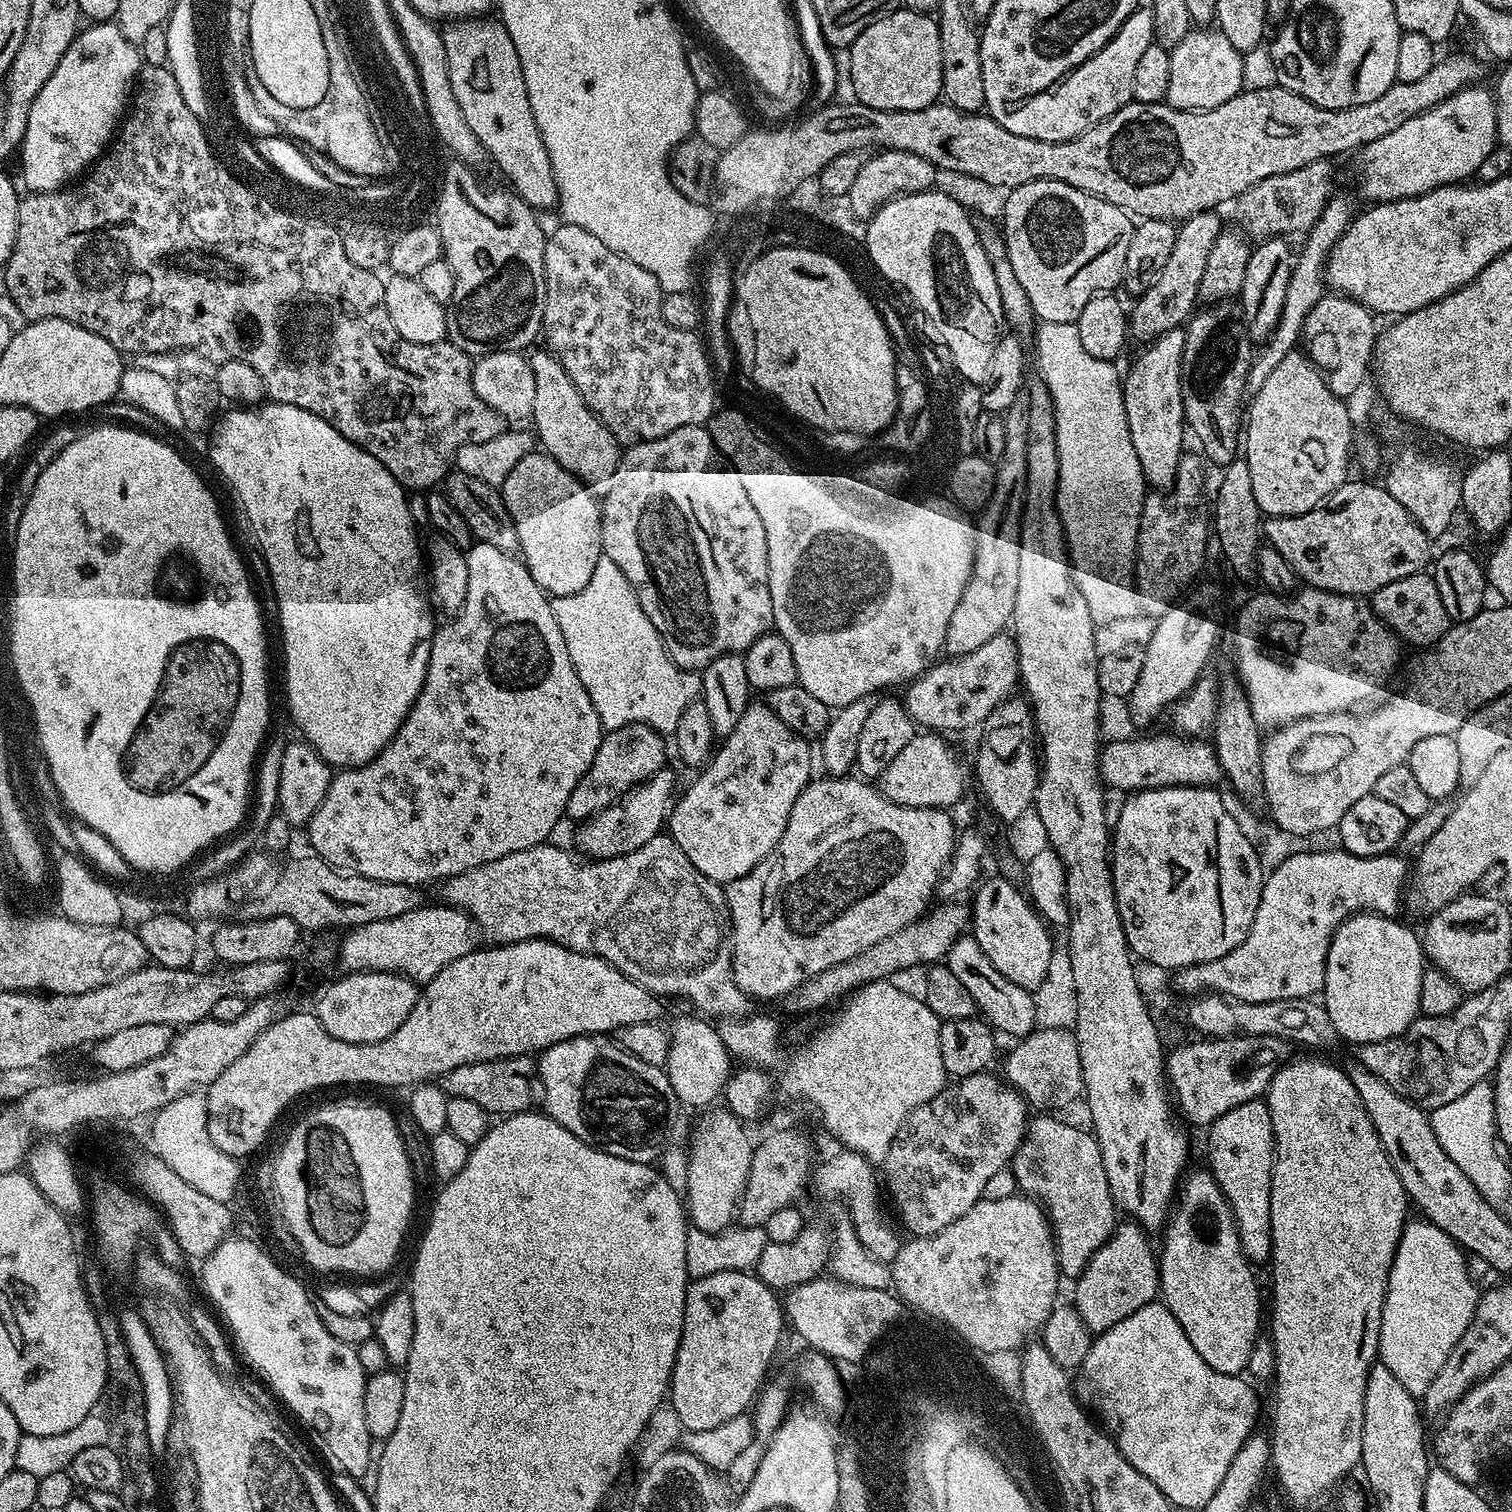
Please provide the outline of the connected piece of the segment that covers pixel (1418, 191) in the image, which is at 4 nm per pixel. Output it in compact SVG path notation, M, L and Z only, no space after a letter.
M1484 86L1461 88L1442 103L1418 114L1418 118L1402 122L1398 130L1385 134L1383 138L1378 138L1378 142L1370 142L1364 147L1358 156L1364 163L1360 168L1360 192L1368 202L1389 204L1392 200L1409 200L1447 184L1471 181L1479 173L1482 162L1486 162L1488 155L1498 147L1496 97L1489 89L1487 92L1480 87Z

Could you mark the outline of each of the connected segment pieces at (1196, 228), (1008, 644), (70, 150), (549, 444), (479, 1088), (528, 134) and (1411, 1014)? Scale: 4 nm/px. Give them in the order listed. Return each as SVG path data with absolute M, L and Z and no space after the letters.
M1215 211L1194 214L1177 227L1174 250L1170 253L1166 266L1162 266L1162 274L1154 278L1154 282L1147 290L1139 293L1137 300L1140 301L1130 308L1128 331L1133 341L1156 340L1162 334L1181 327L1193 315L1200 297L1202 273L1206 270L1206 261L1209 260L1210 250L1214 250L1214 242L1222 231L1222 225L1216 215Z
M1001 634L978 646L978 650L970 650L970 654L933 663L928 671L907 685L908 693L902 696L902 703L913 725L921 729L937 734L964 732L975 724L976 727L983 725L984 719L1015 693L1012 692L1015 688L1017 691L1019 679L1015 639L1011 635Z
M96 22L77 32L66 54L62 54L62 62L58 62L54 74L50 74L50 82L38 90L34 106L30 106L24 143L18 149L20 168L24 171L24 184L29 193L57 192L59 188L75 181L104 155L125 115L130 89L139 77L141 67L139 47L126 39L115 22Z
M533 351L530 356L534 370L534 410L530 420L536 423L535 439L539 447L552 456L554 462L558 462L558 466L566 469L571 476L577 476L583 484L607 485L620 461L621 445L616 443L605 424L588 409L562 362L558 362L551 351L543 351Z
M531 1055L474 1062L447 1072L442 1078L442 1087L449 1096L470 1098L470 1102L482 1106L482 1110L490 1114L526 1112L538 1100L538 1064Z
M478 18L464 20L443 29L446 58L450 66L450 86L454 86L454 98L466 114L466 123L470 130L478 134L485 153L500 167L500 172L509 180L511 191L527 202L534 210L557 207L558 186L554 182L554 170L550 166L550 154L546 154L546 142L534 122L534 110L530 110L530 98L526 94L526 82L522 78L522 62L518 62L518 50L514 50L514 38L506 26L496 18Z
M1357 914L1344 921L1341 928L1336 931L1334 938L1330 942L1330 950L1326 958L1326 978L1322 989L1322 1003L1330 1014L1332 1031L1337 1037L1349 1040L1352 1046L1369 1044L1370 1042L1382 1042L1395 1036L1400 1036L1407 1028L1420 1016L1420 991L1422 990L1422 974L1426 967L1426 957L1424 955L1424 945L1421 937L1416 936L1404 924L1399 924L1399 919L1389 918L1379 914Z

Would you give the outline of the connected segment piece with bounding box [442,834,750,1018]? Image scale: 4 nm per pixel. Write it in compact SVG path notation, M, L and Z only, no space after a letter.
M671 835L655 836L650 838L650 842L646 842L646 846L638 846L638 850L630 850L630 854L622 854L605 860L585 858L575 851L567 852L566 849L559 848L558 845L552 843L545 842L538 846L530 846L530 850L518 850L514 854L506 854L506 858L498 858L494 862L486 862L474 870L466 870L457 876L449 876L442 884L442 888L444 888L443 903L454 908L461 908L476 923L479 935L483 939L485 936L488 939L485 941L489 945L514 944L517 940L552 940L554 943L562 945L563 948L569 948L587 956L597 956L598 959L617 968L622 975L629 976L635 984L642 986L657 998L681 996L682 999L689 1000L700 1011L697 1013L703 1014L705 1017L744 1018L749 1015L750 998L734 982L732 973L732 945L730 943L732 920L728 917L728 898L725 889L710 878L706 878L698 870L694 870L690 858L686 858L686 854L682 854L682 850L674 843Z

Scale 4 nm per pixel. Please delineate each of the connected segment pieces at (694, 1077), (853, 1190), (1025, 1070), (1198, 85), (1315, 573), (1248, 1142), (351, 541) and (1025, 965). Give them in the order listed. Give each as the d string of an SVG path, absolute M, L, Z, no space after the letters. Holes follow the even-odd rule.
M696 1019L700 1020L680 1020L676 1025L671 1025L672 1045L668 1051L666 1071L677 1101L681 1105L703 1109L711 1105L711 1100L719 1097L728 1085L728 1078L734 1071L734 1057L722 1042L719 1031L711 1028L707 1019Z
M841 1149L828 1157L822 1164L817 1163L811 1175L812 1187L822 1198L843 1198L848 1208L848 1215L855 1226L859 1241L866 1247L868 1253L876 1260L890 1264L900 1249L901 1239L898 1238L893 1226L886 1222L880 1204L880 1187L875 1169L859 1152ZM820 1164L820 1165L819 1165ZM877 1180L877 1182L876 1182Z
M1041 1028L1017 1039L1004 1064L1002 1076L1036 1110L1056 1110L1081 1099L1084 1091L1082 1062L1078 1058L1075 1031L1067 1028Z
M1193 30L1170 49L1170 90L1166 103L1183 112L1205 112L1230 102L1245 87L1245 57L1218 30Z
M1352 478L1319 508L1297 516L1265 519L1263 539L1294 566L1305 585L1343 596L1368 598L1398 578L1425 571L1434 556L1429 536L1410 518L1398 498L1376 484Z
M1263 1099L1251 1100L1234 1110L1226 1110L1207 1129L1207 1171L1218 1182L1236 1219L1242 1250L1253 1265L1267 1261L1272 1255L1272 1227L1270 1226L1270 1190L1272 1189L1272 1162L1276 1150L1270 1110Z
M265 406L253 407L237 407L233 416L221 415L215 421L214 429L216 433L212 436L212 445L208 448L208 456L212 459L214 467L220 471L220 476L236 491L236 496L240 499L240 504L244 507L244 516L248 519L248 524L252 527L252 532L256 535L256 540L260 543L260 552L264 555L264 564L268 567L268 572L272 575L272 588L276 591L276 608L280 611L280 632L284 635L284 684L288 687L288 708L292 711L292 716L296 719L296 724L300 727L299 735L307 740L312 745L315 752L320 753L320 757L329 762L336 760L335 767L343 770L346 768L359 768L362 762L373 760L376 753L382 751L385 744L389 744L392 740L392 733L400 727L400 721L408 717L408 709L416 700L417 691L424 684L424 673L426 665L430 662L430 646L432 645L432 633L434 631L434 623L432 624L432 604L431 599L424 600L424 590L426 594L426 580L420 577L420 571L425 571L426 560L423 555L416 553L416 532L418 525L408 516L408 496L402 494L402 486L394 480L388 472L384 471L382 465L376 463L373 456L368 456L366 450L354 448L348 440L342 438L342 434L338 434L334 430L334 426L325 424L318 419L317 416L310 416L303 412L300 408L290 408L287 406L268 406L272 408L264 408Z
M999 874L993 876L993 880L986 881L987 879L985 879L975 889L975 892L977 891L976 897L970 900L971 939L978 942L982 954L986 954L986 958L990 958L990 963L994 965L994 970L998 970L998 974L1002 974L1002 978L1010 978L1010 982L1014 982L1014 986L1022 986L1027 992L1034 993L1036 988L1041 986L1046 979L1054 936L1048 933L1050 930L1045 921L1032 907L1025 893L1013 881L1005 880Z

